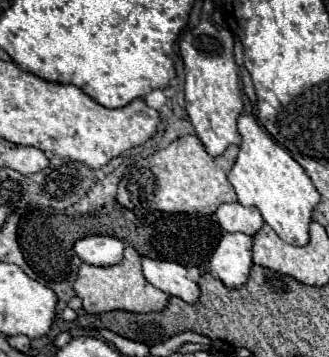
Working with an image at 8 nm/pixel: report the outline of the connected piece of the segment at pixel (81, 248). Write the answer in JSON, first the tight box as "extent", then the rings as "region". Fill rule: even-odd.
{"extent":[74,236,124,266],"region":[[[86,236],[74,242],[78,258],[92,266],[114,266],[122,260],[124,242],[114,236]]]}

